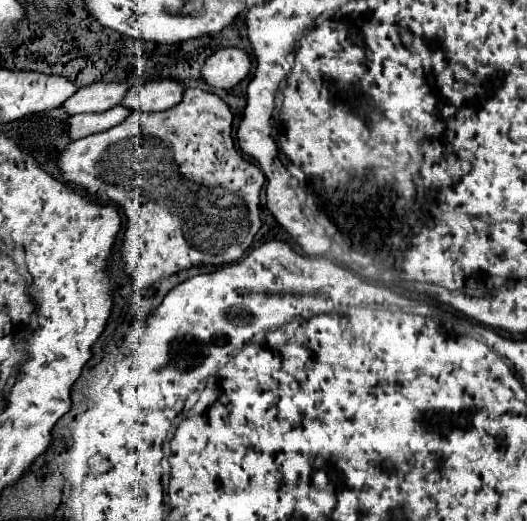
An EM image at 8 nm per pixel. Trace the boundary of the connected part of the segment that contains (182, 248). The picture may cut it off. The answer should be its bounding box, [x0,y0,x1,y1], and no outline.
[59,89,265,291]

